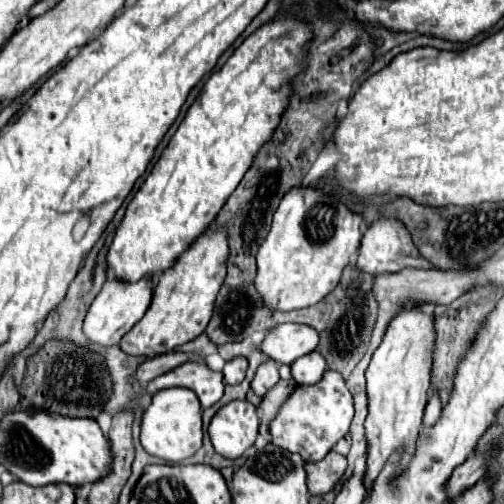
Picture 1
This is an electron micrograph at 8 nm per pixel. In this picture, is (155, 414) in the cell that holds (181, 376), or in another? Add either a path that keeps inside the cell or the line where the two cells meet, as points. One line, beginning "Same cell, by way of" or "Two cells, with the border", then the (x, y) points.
Two cells, with the border (144, 408), (150, 405), (152, 397), (161, 390), (169, 389), (170, 387), (187, 387), (189, 390), (196, 392), (203, 410)

